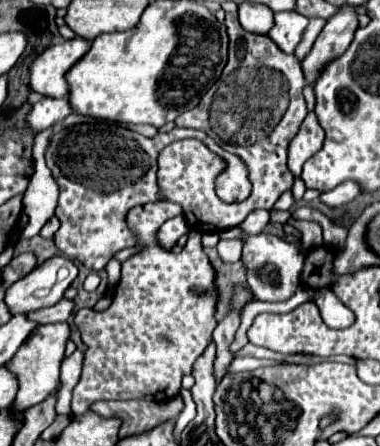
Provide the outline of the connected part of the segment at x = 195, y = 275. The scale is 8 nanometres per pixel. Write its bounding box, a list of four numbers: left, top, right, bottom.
[71,203,217,415]

